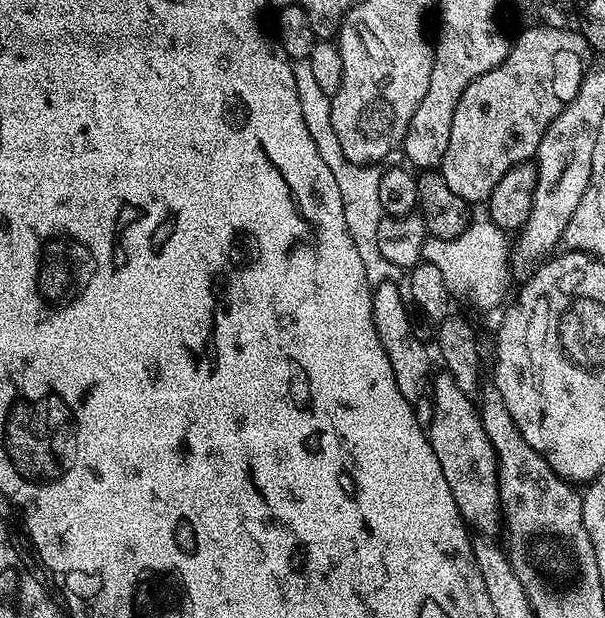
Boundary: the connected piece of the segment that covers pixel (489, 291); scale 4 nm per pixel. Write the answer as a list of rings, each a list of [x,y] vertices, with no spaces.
[[[474,220],[463,234],[456,236],[456,240],[427,237],[422,256],[425,261],[440,268],[451,291],[458,293],[459,290],[460,293],[467,294],[480,309],[490,310],[493,306],[501,307],[511,293],[512,242],[506,238],[509,238],[507,231],[501,230],[495,222]]]

